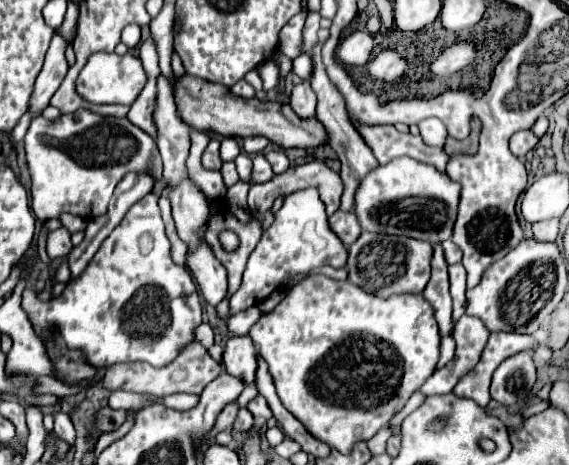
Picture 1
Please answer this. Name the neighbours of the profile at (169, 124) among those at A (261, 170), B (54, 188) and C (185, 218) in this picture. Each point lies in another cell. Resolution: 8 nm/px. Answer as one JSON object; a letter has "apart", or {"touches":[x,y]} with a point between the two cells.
{"A":"apart","B":{"touches":[160,156]},"C":{"touches":[177,183]}}

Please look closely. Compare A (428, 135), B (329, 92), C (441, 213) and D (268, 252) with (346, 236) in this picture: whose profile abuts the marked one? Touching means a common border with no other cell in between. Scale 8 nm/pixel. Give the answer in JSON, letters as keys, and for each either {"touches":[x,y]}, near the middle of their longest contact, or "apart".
{"A":"apart","B":{"touches":[345,210]},"C":{"touches":[357,220]},"D":{"touches":[335,234]}}

